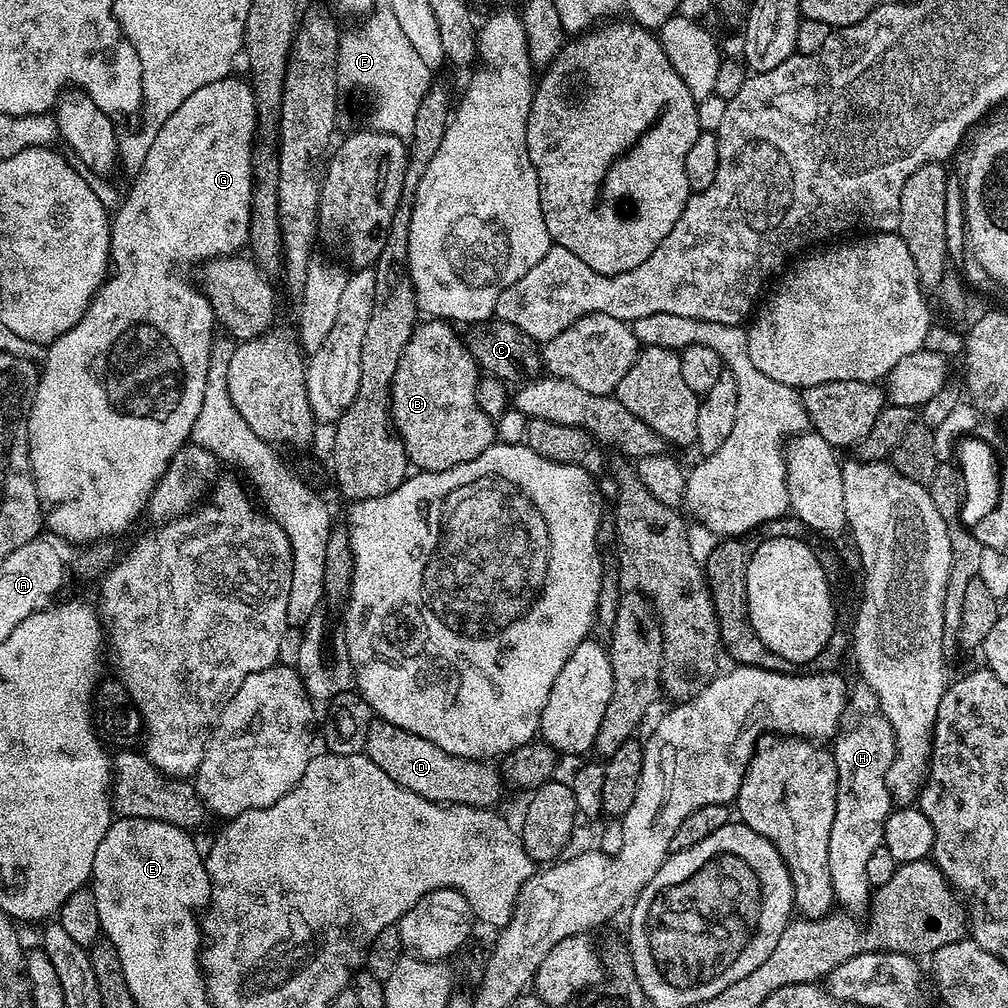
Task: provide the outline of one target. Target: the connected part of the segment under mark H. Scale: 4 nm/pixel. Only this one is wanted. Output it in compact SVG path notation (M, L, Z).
M863 682L853 683L848 697L848 717L842 731L835 737L834 755L838 770L838 790L836 791L836 805L834 806L834 826L830 828L830 876L836 895L835 903L841 909L853 914L860 914L869 907L874 889L870 878L866 876L866 862L870 854L882 846L886 818L894 811L892 791L888 789L888 771L896 757L896 735L886 717L880 713L880 703L870 690L870 686Z

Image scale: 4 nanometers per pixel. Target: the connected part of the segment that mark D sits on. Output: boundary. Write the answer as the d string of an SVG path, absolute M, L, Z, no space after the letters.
M373 718L370 730L366 730L363 755L369 756L374 766L386 770L398 786L435 804L465 804L471 808L492 810L504 792L505 777L499 767L495 768L495 763L446 754L446 750L434 746L434 742L426 742L426 738L418 738L418 734L410 734L410 730L402 730L402 726L394 726L394 722L379 718Z

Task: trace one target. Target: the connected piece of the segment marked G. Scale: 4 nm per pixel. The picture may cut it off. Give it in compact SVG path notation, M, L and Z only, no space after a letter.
M229 74L222 77L218 82L210 82L206 86L202 86L202 90L194 90L194 94L190 94L190 98L186 98L186 102L182 102L182 106L178 106L178 110L174 110L174 114L170 114L170 118L166 118L166 122L161 126L158 134L154 138L154 146L150 146L150 150L146 154L146 162L142 162L142 170L137 176L131 177L130 183L132 183L132 185L129 186L128 193L125 194L124 201L120 204L120 209L114 212L114 215L111 217L112 235L108 237L110 271L107 280L105 280L104 285L96 291L96 295L88 301L88 311L84 313L84 317L81 318L73 328L68 330L66 334L59 336L58 339L47 345L46 352L48 352L48 357L44 360L44 368L42 364L42 371L39 373L36 382L36 393L32 399L32 409L28 411L28 457L30 458L30 466L32 467L32 477L36 483L38 498L40 499L40 513L44 515L44 524L46 525L47 531L49 528L54 535L60 536L56 538L59 538L61 541L71 542L77 546L88 546L93 542L104 542L112 538L108 536L122 535L143 512L145 515L152 498L152 491L156 489L156 484L164 476L164 472L168 468L168 463L178 454L180 448L183 448L185 444L189 443L191 428L194 426L195 419L198 418L198 412L202 409L203 394L206 392L207 368L210 366L211 348L214 333L216 332L214 330L218 328L218 321L204 293L200 291L195 283L187 284L187 282L180 277L180 272L176 269L176 264L193 264L193 266L199 266L203 264L205 260L215 260L218 256L230 256L239 253L241 249L247 245L248 231L250 230L250 210L252 209L252 185L254 183L252 174L254 165L254 143L252 144L252 139L254 141L257 139L258 125L256 123L256 99L252 93L252 85L247 79L244 80L239 80L236 74Z

